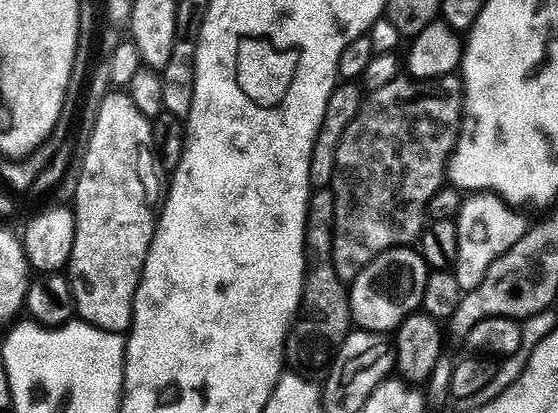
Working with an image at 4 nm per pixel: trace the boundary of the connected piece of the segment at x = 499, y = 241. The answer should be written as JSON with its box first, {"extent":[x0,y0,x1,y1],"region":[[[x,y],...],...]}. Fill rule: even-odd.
{"extent":[452,191,527,291],"region":[[[473,191],[462,200],[461,210],[455,218],[459,235],[459,255],[455,259],[452,272],[459,279],[462,291],[479,287],[487,267],[499,259],[525,234],[527,221],[524,221],[508,201],[488,191]]]}

